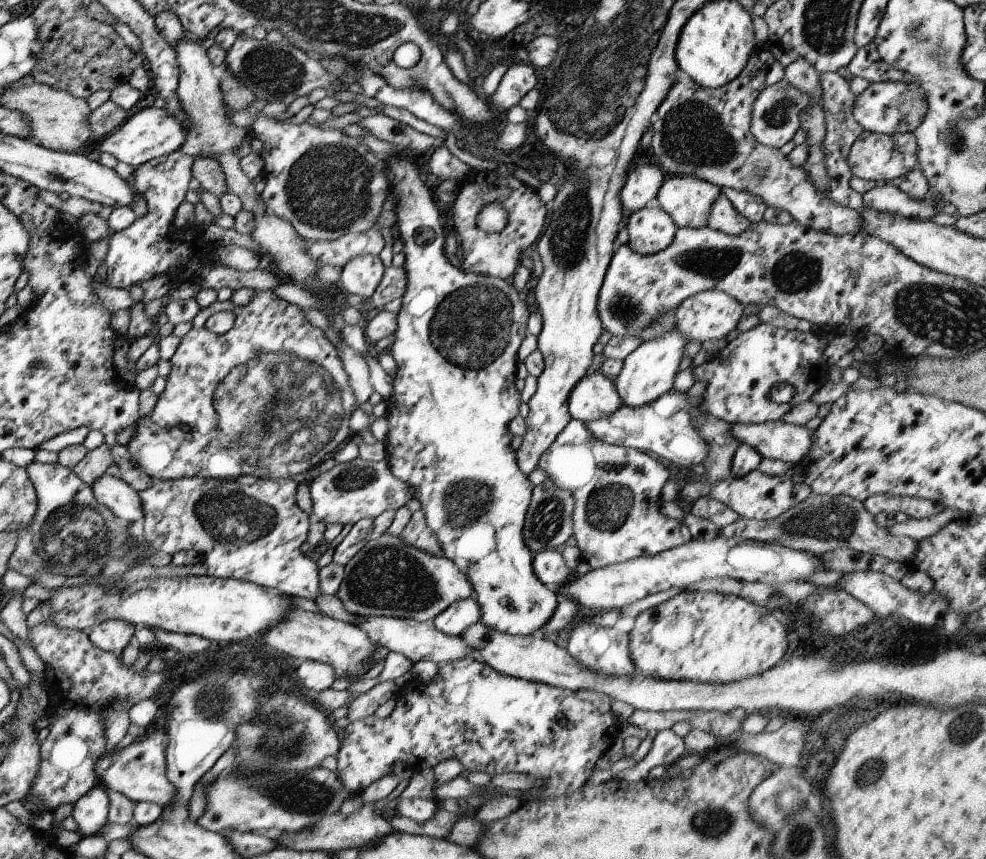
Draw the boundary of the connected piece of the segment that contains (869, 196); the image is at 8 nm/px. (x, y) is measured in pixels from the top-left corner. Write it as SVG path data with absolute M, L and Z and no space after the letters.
M887 182L881 188L873 188L863 194L863 206L883 212L883 214L895 214L909 220L929 220L937 214L935 204L931 204L927 198L923 202L917 202L909 198L909 194L895 188L895 184Z

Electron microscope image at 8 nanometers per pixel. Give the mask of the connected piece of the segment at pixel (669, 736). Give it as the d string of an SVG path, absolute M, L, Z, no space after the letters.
M663 730L653 738L653 746L641 762L631 766L629 770L623 770L623 772L615 774L613 778L625 780L625 782L639 782L639 780L647 778L647 772L651 768L655 768L655 766L669 768L671 764L677 764L687 754L689 752L683 746L683 738L675 736L671 730Z

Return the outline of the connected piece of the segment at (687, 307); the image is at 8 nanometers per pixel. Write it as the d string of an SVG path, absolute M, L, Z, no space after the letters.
M707 290L701 294L695 294L687 300L683 300L683 304L677 306L675 310L675 330L689 342L705 342L705 340L719 340L725 338L731 330L737 328L739 318L743 316L743 306L731 298L725 292L719 290Z

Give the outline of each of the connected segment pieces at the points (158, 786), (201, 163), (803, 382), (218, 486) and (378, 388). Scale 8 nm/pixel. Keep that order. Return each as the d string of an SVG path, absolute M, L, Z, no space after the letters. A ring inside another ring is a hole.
M163 708L153 722L151 728L147 728L147 736L143 736L141 742L133 742L125 748L105 752L99 762L95 762L95 774L99 786L105 788L105 792L119 792L127 796L131 802L153 802L159 804L163 810L173 806L175 798L175 786L167 780L165 776L165 756L161 748L161 740L167 736L165 734L165 724L167 724L167 708Z
M195 158L193 166L191 166L191 176L195 178L195 184L203 192L211 192L217 198L227 192L225 174L223 174L223 170L221 170L221 166L219 166L217 160Z
M767 324L741 330L723 350L693 368L693 380L705 382L705 392L701 396L703 412L727 424L765 424L781 420L789 408L809 402L811 394L829 382L829 364L823 358L823 348L825 344L813 332L787 332ZM775 384L795 388L795 394L787 404L773 404L769 398Z
M179 478L155 480L151 488L139 492L143 504L143 542L149 552L177 554L195 552L207 564L205 574L221 580L241 580L257 584L265 590L277 590L281 596L301 596L315 600L319 596L317 562L299 554L299 546L307 542L309 516L297 506L299 480L259 480L251 486L237 484L235 480L213 478Z
M357 324L357 326L345 326L343 330L341 330L341 340L345 342L345 344L349 344L351 348L355 348L363 358L365 358L365 362L367 362L367 366L369 366L369 380L371 380L371 386L373 386L373 392L377 392L377 394L381 394L383 396L383 400L387 400L389 396L391 396L391 392L393 392L393 378L391 376L387 376L385 372L383 372L383 368L379 366L379 362L375 362L375 360L371 360L371 356L367 356L367 344L365 344L365 330L363 330L363 324Z

